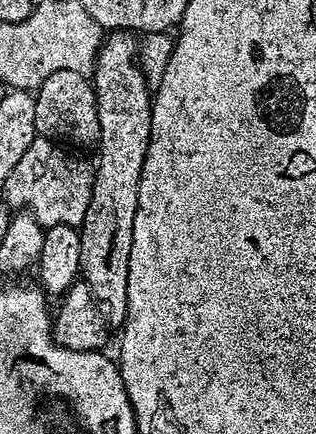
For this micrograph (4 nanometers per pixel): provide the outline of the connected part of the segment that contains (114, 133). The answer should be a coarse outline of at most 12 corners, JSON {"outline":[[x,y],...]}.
{"outline":[[112,31],[91,81],[101,159],[80,277],[125,325],[131,236],[151,140],[138,39]]}

